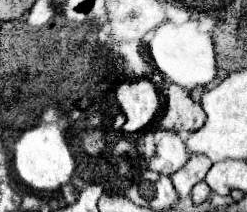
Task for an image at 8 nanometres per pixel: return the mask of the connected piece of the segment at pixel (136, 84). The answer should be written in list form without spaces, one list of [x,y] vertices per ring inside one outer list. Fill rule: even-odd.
[[[148,77],[122,79],[114,89],[114,99],[120,111],[126,115],[128,133],[140,131],[156,117],[158,111],[158,91]]]

